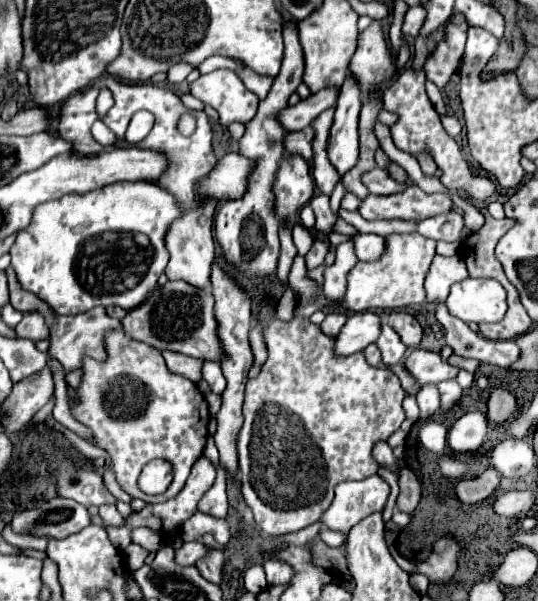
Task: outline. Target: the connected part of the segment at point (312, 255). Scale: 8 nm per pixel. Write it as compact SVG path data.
M314 239L310 251L306 253L306 265L308 265L308 269L318 267L324 261L326 253L328 253L328 245L322 239Z

